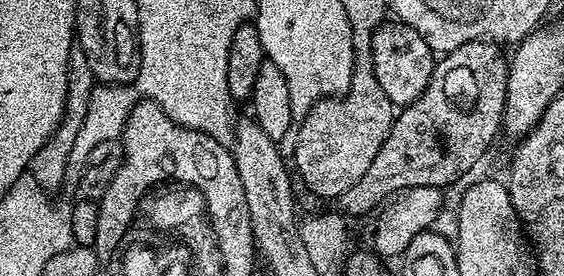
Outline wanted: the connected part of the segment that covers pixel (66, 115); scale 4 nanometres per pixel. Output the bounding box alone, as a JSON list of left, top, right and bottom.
[28,45,96,193]

